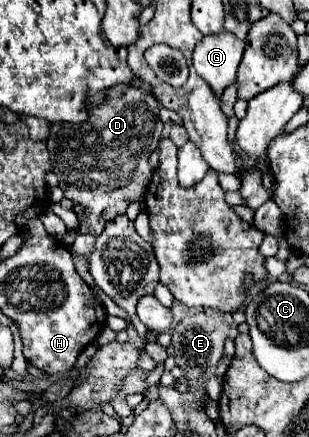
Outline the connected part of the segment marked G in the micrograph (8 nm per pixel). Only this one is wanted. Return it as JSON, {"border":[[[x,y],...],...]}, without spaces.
{"border":[[[228,31],[204,37],[194,49],[194,69],[212,87],[216,95],[222,95],[224,87],[234,83],[236,69],[244,53],[244,41],[236,39]]]}

